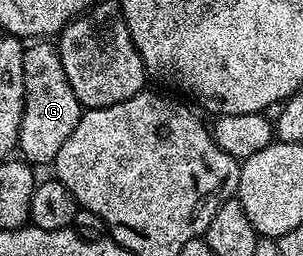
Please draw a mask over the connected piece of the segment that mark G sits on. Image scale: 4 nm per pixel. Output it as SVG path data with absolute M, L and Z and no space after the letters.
M31 42L24 47L23 77L25 98L17 152L32 166L50 165L57 158L57 150L65 146L65 138L73 134L85 109L80 104L77 94L73 94L69 78L65 78L65 66L61 66L59 49L54 43Z

